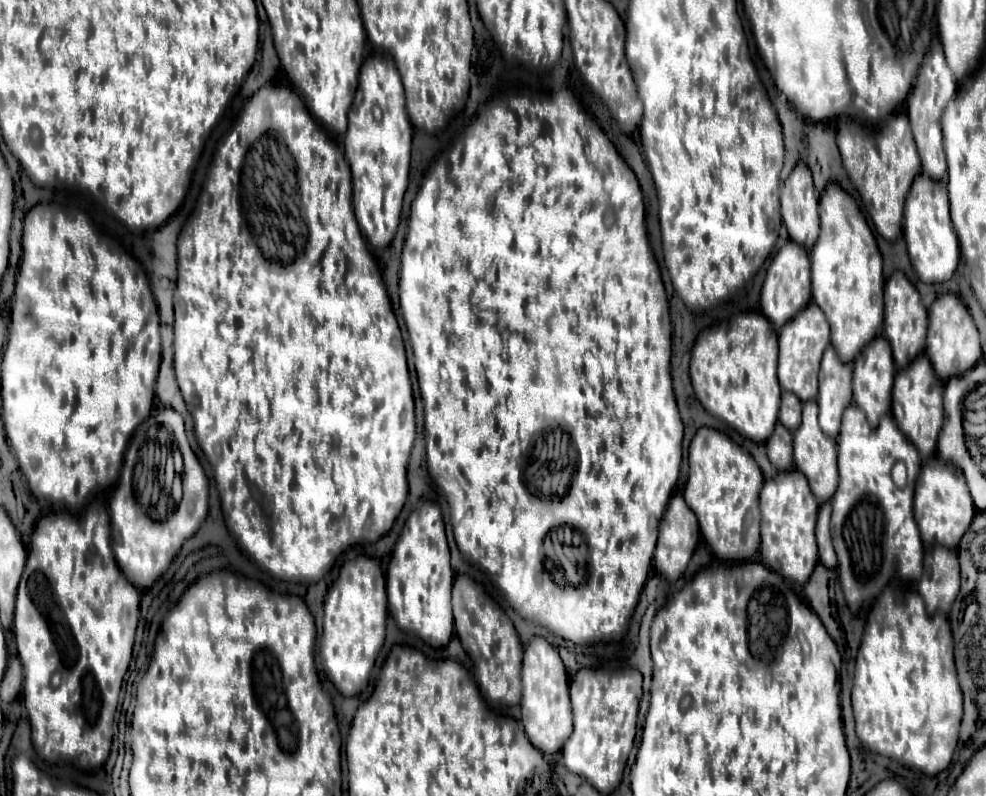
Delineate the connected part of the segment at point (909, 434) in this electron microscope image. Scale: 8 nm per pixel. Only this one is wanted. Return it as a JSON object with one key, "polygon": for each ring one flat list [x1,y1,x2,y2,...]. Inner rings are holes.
{"polygon":[[925,355,917,357,907,369,899,371,893,385,893,419,899,431,917,447,923,459,935,455,937,437,943,427,943,381,935,377]]}

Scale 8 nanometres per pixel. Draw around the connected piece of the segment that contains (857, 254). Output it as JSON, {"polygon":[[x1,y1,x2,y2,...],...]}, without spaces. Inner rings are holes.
{"polygon":[[829,185,819,201,819,215,821,215,821,233,811,249,811,297,815,305,825,313,829,325,831,325,831,345,837,353,837,357,843,363,851,363,859,349,871,341,871,337,879,337,881,327,883,327,883,261,881,253,877,249,875,237,861,215,857,203,839,187,839,185]]}

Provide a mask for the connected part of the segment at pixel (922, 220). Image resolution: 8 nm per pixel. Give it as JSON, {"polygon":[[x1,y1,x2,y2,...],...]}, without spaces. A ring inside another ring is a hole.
{"polygon":[[919,175,907,195,905,205,905,241,911,265,917,277,923,283,945,283,953,277,959,263,959,239,955,237,955,229,949,217,947,205,947,189,941,181,931,181,929,177]]}

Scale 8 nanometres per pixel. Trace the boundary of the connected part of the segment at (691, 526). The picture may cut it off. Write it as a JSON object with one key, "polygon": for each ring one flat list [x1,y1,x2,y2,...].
{"polygon":[[675,495,669,501,667,511,663,513,663,521,659,523,659,537,657,537,657,547,655,547,655,557,653,557,653,567,659,571,659,575,667,581,677,581,683,571,687,569,687,563,699,543,699,525,695,513,687,507,683,497]]}

